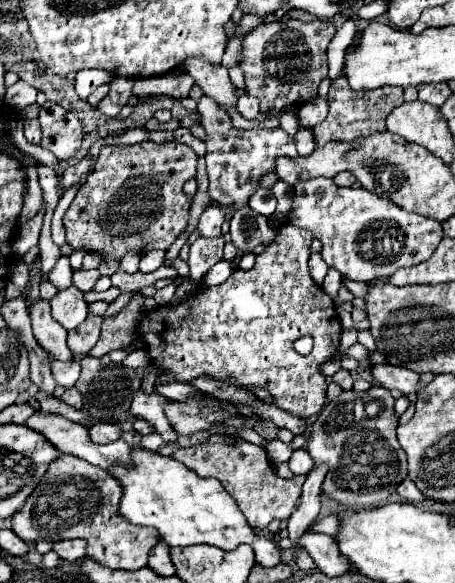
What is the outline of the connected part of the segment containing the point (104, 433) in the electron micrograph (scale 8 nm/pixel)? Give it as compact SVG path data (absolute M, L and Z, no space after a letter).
M100 422L90 428L90 438L96 444L110 444L114 440L120 440L122 434L124 432L122 432L120 424L116 424L116 422Z

